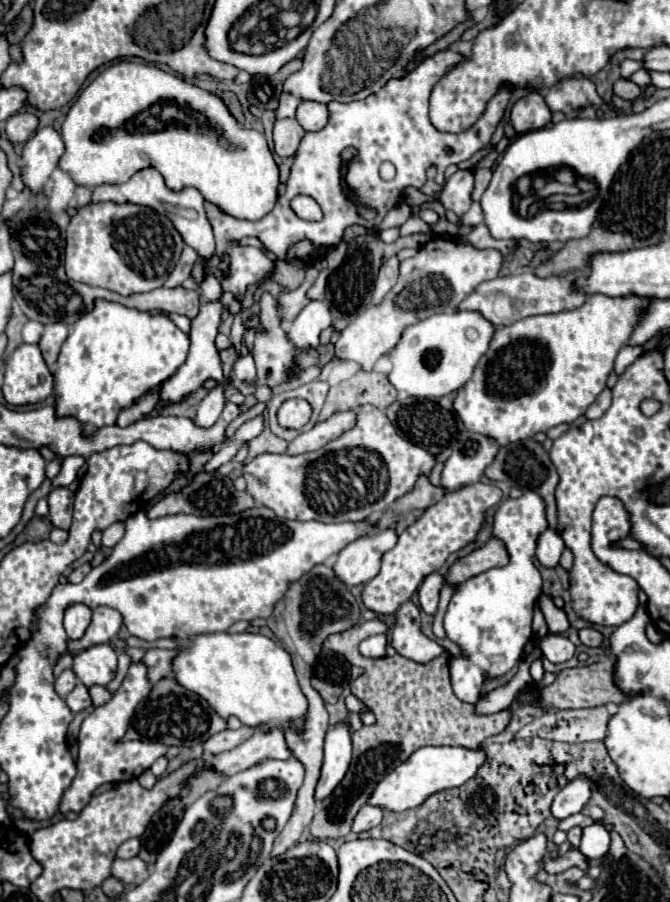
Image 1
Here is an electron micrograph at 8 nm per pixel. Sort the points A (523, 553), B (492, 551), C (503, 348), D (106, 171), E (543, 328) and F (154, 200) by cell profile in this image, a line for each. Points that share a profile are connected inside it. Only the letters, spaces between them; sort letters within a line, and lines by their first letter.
A
B
C E
D
F

